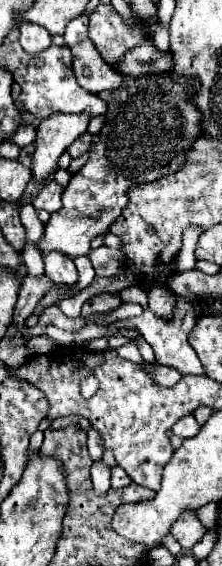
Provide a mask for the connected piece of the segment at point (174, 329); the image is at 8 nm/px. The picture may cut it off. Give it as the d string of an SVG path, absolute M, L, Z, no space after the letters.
M135 285L122 290L120 292L120 298L125 302L139 303L141 306L144 306L144 310L139 318L129 318L129 320L117 322L115 326L119 326L119 328L137 328L137 330L143 334L143 338L149 342L149 346L153 348L153 352L155 352L155 362L157 362L157 364L171 366L171 368L179 370L183 376L185 376L185 374L203 374L203 366L201 366L201 362L199 362L195 350L193 350L191 344L187 342L187 334L193 330L195 320L197 320L197 314L199 314L199 304L189 302L189 300L177 296L175 316L173 316L171 322L165 322L163 318L155 316L155 314L149 310L147 293L139 286Z

